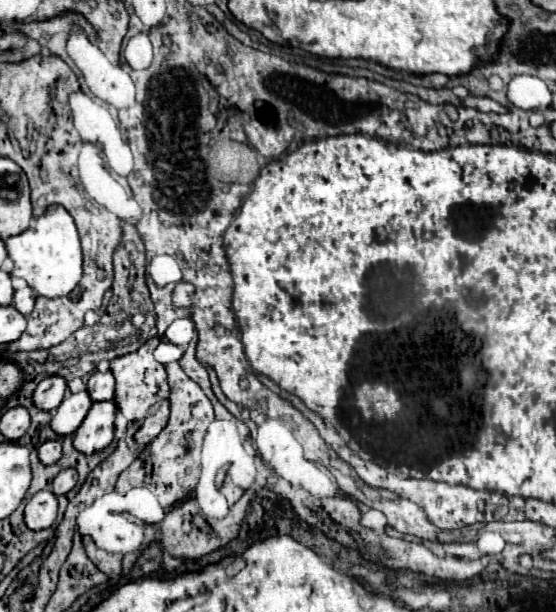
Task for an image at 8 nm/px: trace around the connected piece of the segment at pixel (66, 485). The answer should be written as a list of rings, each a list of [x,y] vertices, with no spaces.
[[[74,468],[62,470],[62,472],[52,480],[52,494],[54,494],[54,496],[62,496],[62,494],[70,492],[70,490],[76,486],[76,480],[78,480],[78,474],[76,474]]]

